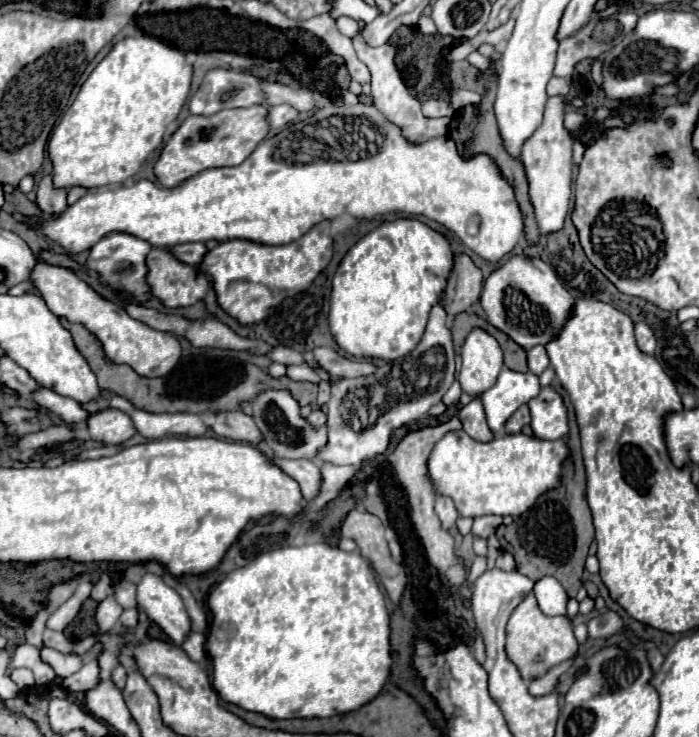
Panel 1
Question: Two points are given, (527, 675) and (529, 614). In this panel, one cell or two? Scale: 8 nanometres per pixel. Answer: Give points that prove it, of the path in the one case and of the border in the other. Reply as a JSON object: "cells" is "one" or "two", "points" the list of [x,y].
{"cells":"one","points":[[529,645]]}

